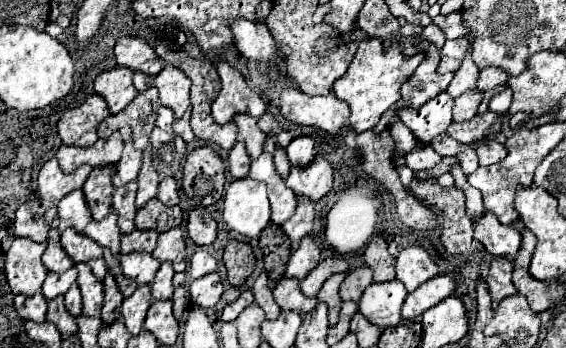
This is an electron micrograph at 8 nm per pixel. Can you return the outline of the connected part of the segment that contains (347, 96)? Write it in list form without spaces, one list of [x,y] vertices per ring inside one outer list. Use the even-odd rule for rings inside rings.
[[[376,37],[362,41],[354,53],[352,63],[348,65],[348,71],[334,83],[334,95],[350,105],[348,127],[354,129],[356,133],[376,127],[382,113],[388,111],[392,105],[396,105],[396,101],[400,101],[400,87],[408,77],[412,77],[412,73],[424,59],[424,51],[406,57],[400,45],[402,43],[396,41],[390,47],[386,47],[382,39]]]

